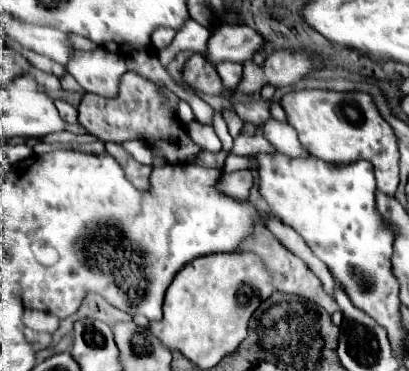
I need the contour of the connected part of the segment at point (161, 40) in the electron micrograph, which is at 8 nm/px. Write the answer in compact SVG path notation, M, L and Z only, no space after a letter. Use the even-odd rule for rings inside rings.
M158 28L151 36L151 44L157 51L169 46L172 42L176 31L170 28Z

